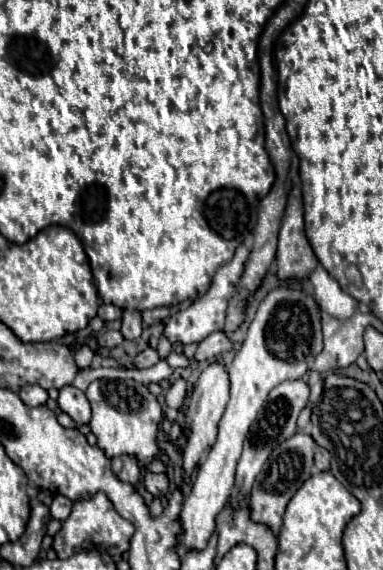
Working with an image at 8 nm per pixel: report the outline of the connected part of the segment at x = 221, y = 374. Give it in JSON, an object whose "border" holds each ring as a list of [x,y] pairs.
{"border":[[[209,364],[199,380],[195,382],[195,388],[191,392],[191,400],[189,400],[189,408],[187,408],[187,418],[189,418],[189,428],[191,434],[187,436],[187,442],[183,446],[183,480],[189,482],[193,470],[197,468],[197,464],[201,462],[203,454],[211,448],[211,444],[217,438],[217,424],[223,416],[223,410],[229,402],[229,376],[227,370],[221,364]]]}

